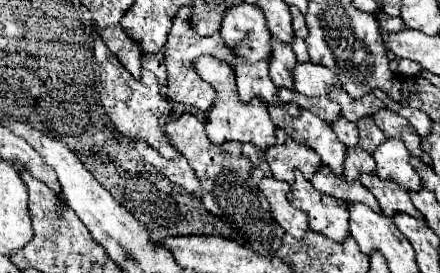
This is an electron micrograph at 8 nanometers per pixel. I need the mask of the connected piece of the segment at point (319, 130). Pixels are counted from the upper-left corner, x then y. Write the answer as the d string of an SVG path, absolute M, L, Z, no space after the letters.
M268 106L268 112L278 128L298 130L298 132L286 132L292 140L314 150L322 158L322 164L328 166L336 176L344 176L346 146L336 138L336 134L324 120L316 118L308 110L302 110L300 118L292 118L286 114L282 106Z

